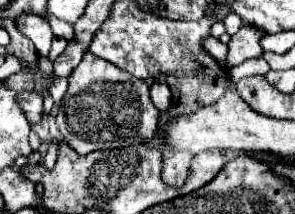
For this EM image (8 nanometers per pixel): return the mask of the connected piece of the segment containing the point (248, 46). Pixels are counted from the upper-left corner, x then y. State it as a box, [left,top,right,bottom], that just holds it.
[226,26,264,66]

